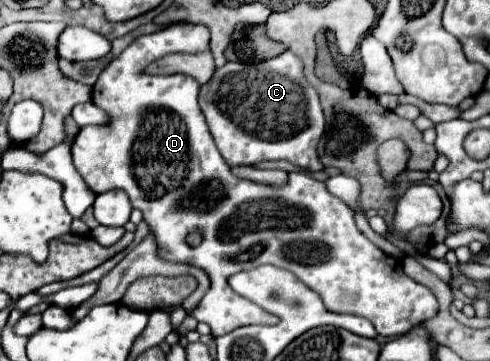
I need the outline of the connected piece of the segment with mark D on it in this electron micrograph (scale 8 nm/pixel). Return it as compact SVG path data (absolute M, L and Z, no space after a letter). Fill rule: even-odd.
M174 24L166 30L160 30L160 32L154 32L154 34L146 34L146 36L140 36L136 38L118 58L114 58L100 74L98 82L92 86L92 102L96 106L100 106L102 110L106 110L110 114L110 124L106 124L104 128L96 128L96 126L84 126L80 128L74 142L72 142L72 158L74 158L74 166L76 170L80 172L80 176L84 178L86 186L94 190L94 194L102 194L102 192L108 192L108 190L114 190L114 188L120 188L124 190L128 196L130 196L130 204L134 208L138 208L144 216L144 222L148 224L150 228L150 234L154 236L156 240L156 248L158 248L158 254L160 258L168 260L168 262L182 262L182 264L190 264L190 266L196 266L200 270L204 270L210 278L210 288L208 292L204 294L204 298L200 300L198 308L194 308L192 316L198 320L198 322L206 322L210 328L212 328L212 336L224 336L240 326L248 326L248 324L273 324L277 323L277 318L262 310L255 304L250 305L250 300L236 294L230 284L228 284L228 278L236 272L242 272L242 270L252 270L256 266L262 266L262 264L272 264L272 266L280 266L284 270L290 270L300 282L304 282L306 286L310 286L314 292L320 294L324 306L330 310L330 312L340 312L340 314L356 314L356 316L364 316L368 318L376 330L380 332L380 336L400 336L400 334L406 334L406 330L410 330L416 322L420 320L428 320L432 316L438 314L438 302L436 302L436 296L432 294L430 288L414 282L410 276L404 274L402 270L402 262L398 258L392 258L388 254L384 254L380 248L376 248L358 228L356 228L356 222L354 222L354 212L344 204L340 202L336 196L332 196L326 188L324 182L320 180L314 180L312 176L308 176L308 172L292 172L290 178L288 178L288 184L286 186L280 186L280 188L272 188L272 186L264 186L264 184L256 184L256 182L250 182L250 180L240 180L236 178L232 172L230 172L230 166L224 162L224 158L220 156L216 144L214 144L214 138L206 126L206 120L204 120L204 114L198 106L198 92L200 92L200 84L192 78L192 76L186 76L186 74L172 74L172 76L148 76L144 74L142 70L152 62L152 60L158 60L166 54L174 54L174 52L184 52L184 50L192 50L192 52L202 52L210 46L210 32L200 26L200 24ZM194 230L200 230L202 232L202 242L198 246L188 246L186 244L186 236Z

